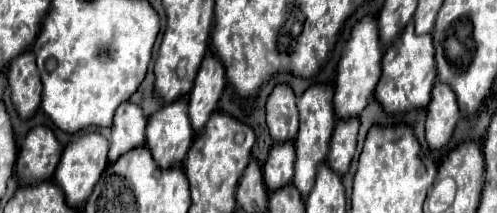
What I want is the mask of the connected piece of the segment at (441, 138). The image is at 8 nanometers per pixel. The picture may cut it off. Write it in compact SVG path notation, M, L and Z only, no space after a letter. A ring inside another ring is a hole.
M434 86L432 90L432 100L426 108L426 142L428 142L428 148L430 150L440 150L442 146L448 144L452 132L454 132L454 126L456 122L460 120L458 118L458 102L454 102L454 92L450 90L450 86Z

